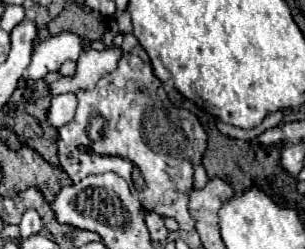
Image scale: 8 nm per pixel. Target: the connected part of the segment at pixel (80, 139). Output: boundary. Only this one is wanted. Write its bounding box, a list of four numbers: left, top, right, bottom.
[59,53,205,231]

